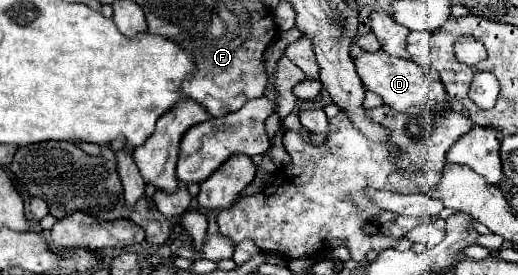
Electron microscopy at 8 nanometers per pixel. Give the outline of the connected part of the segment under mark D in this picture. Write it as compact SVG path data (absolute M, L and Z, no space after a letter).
M379 49L375 53L361 51L361 55L355 57L353 63L355 63L355 69L357 69L365 89L377 93L383 99L383 103L393 107L395 111L405 111L405 109L409 109L411 105L417 105L417 103L421 103L421 105L433 103L433 107L437 111L443 111L445 107L449 107L447 91L445 91L439 75L437 75L437 71L433 71L433 69L421 67L415 61L397 59L389 53L385 53L383 49Z

